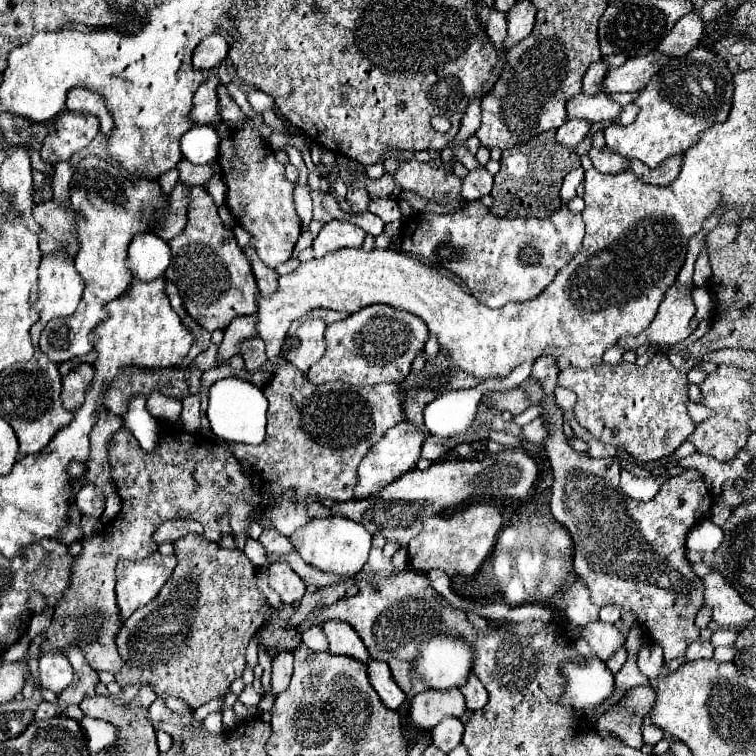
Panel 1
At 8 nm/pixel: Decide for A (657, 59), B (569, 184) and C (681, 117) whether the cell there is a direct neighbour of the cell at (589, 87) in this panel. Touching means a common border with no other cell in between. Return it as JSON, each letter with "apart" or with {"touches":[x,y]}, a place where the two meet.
{"A":{"touches":[604,79]},"B":"apart","C":"apart"}

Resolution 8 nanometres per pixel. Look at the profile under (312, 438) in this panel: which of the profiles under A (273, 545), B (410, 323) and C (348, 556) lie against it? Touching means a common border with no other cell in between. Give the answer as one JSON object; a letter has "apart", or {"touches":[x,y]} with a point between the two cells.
{"A":{"touches":[277,529]},"B":{"touches":[347,382]},"C":{"touches":[298,528]}}

